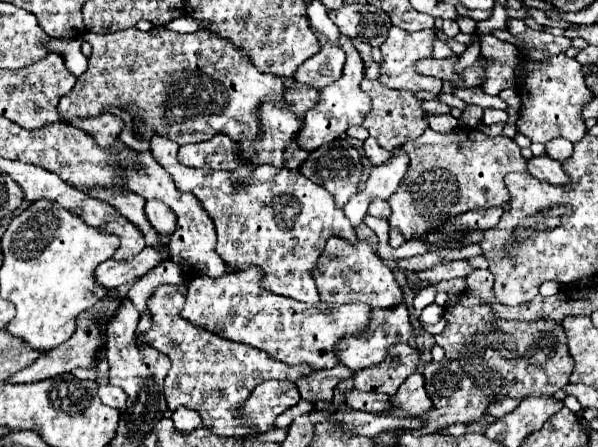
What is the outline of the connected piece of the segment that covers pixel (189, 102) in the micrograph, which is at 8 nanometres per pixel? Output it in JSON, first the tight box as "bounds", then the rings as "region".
{"bounds":[58,27,292,145],"region":[[[130,27],[108,35],[96,35],[86,31],[82,39],[92,45],[92,55],[88,59],[86,73],[78,77],[72,91],[66,93],[58,103],[58,115],[64,121],[72,121],[76,117],[98,117],[102,113],[108,113],[108,107],[134,109],[138,111],[138,119],[134,117],[134,123],[142,141],[152,141],[154,135],[160,135],[178,145],[186,145],[204,141],[214,133],[228,133],[234,141],[242,143],[256,141],[260,137],[258,111],[262,109],[266,99],[270,99],[272,105],[278,109],[292,109],[292,105],[284,101],[286,85],[282,77],[256,71],[242,49],[236,49],[232,43],[212,33],[176,33],[166,27],[152,27],[150,31],[140,31],[136,27]]]}

